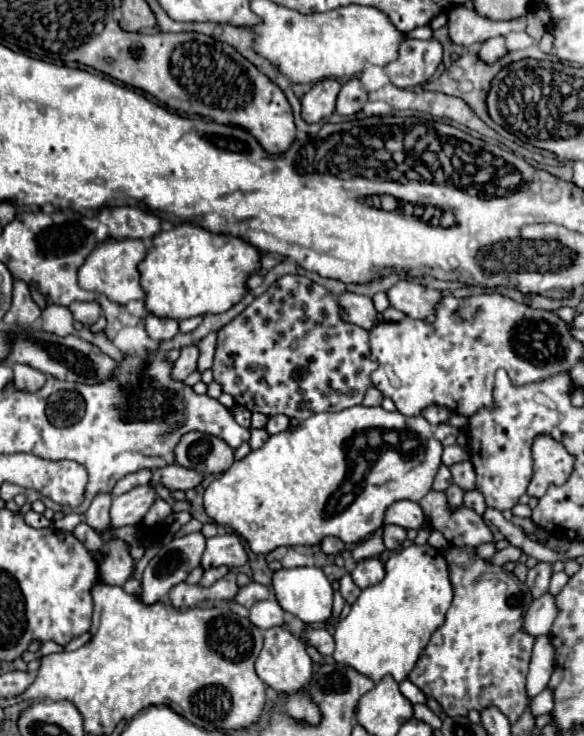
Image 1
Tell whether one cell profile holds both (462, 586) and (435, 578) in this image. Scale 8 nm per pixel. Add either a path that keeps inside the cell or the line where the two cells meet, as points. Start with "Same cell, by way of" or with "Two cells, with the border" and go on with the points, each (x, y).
Two cells, with the border (419, 657), (423, 648), (427, 646), (428, 641), (431, 639), (432, 633), (443, 624), (447, 610), (453, 601), (449, 571), (442, 551)

